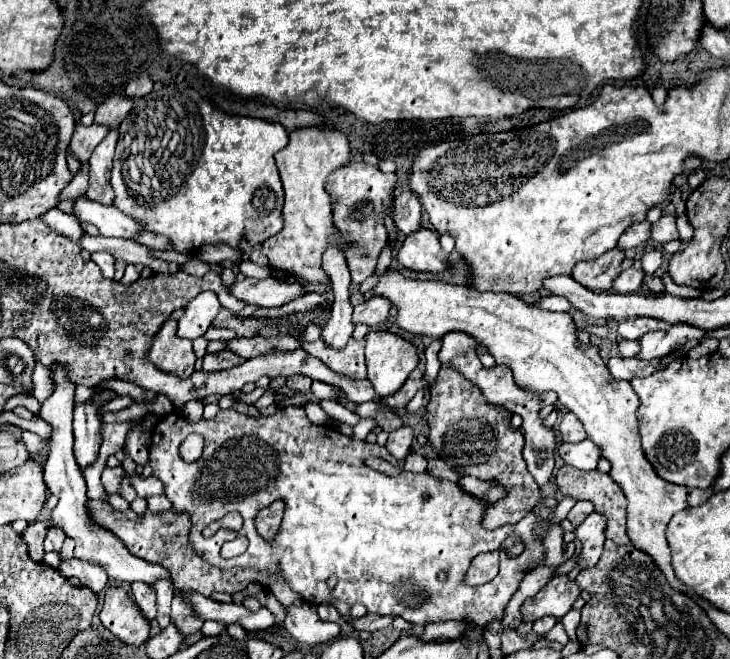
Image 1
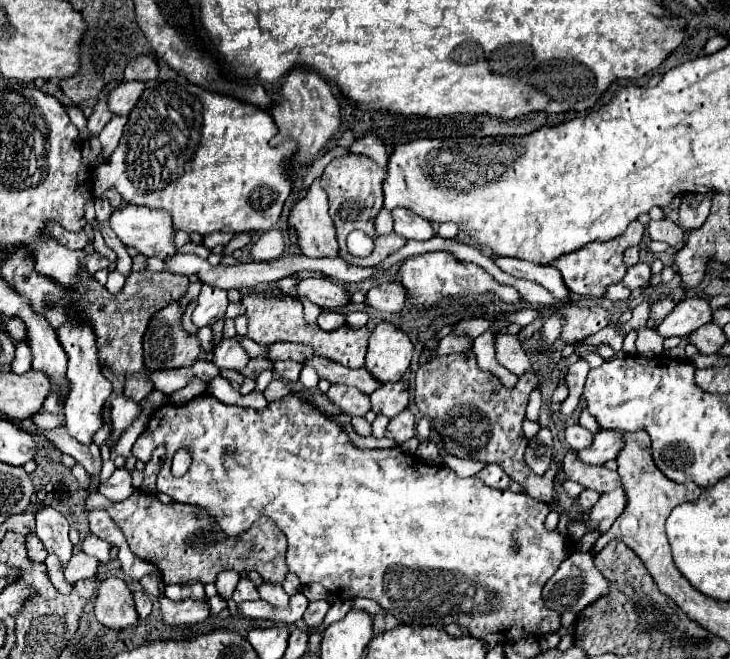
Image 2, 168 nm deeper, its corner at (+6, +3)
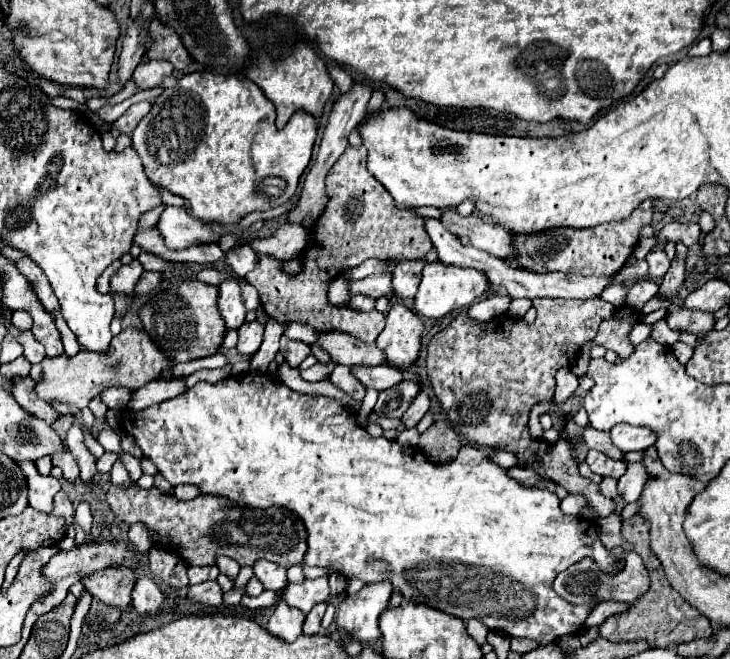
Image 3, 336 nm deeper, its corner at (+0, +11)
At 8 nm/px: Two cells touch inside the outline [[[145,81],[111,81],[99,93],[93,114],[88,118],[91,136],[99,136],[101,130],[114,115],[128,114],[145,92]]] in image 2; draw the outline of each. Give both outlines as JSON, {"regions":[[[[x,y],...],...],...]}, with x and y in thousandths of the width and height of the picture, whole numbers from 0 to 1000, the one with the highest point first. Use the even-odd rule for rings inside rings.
{"regions":[[[[168,123],[148,141],[149,167],[156,175],[175,173],[199,140],[199,123]]],[[[152,123],[141,134],[141,140],[136,141],[132,159],[127,162],[127,173],[122,176],[119,187],[121,199],[125,202],[125,206],[136,206],[138,197],[142,196],[144,190],[147,190],[156,176],[155,170],[149,167],[148,141],[163,129],[164,123]]]]}

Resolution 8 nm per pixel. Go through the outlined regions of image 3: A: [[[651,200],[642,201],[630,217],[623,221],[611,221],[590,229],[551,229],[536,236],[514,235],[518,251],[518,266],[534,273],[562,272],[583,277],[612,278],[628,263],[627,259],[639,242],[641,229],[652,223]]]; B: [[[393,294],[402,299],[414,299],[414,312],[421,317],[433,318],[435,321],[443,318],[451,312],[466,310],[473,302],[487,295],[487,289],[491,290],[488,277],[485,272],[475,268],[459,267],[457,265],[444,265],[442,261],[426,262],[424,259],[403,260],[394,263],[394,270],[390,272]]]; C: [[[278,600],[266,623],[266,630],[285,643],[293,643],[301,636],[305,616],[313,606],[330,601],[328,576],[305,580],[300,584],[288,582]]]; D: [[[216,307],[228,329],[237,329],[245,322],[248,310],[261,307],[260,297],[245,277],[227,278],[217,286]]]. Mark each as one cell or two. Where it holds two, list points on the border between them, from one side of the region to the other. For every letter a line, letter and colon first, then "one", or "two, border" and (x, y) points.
A: one
B: two, border (426, 262), (421, 269), (420, 280), (414, 298)
C: two, border (279, 601), (295, 606), (305, 614)
D: two, border (237, 279), (241, 300), (247, 310)

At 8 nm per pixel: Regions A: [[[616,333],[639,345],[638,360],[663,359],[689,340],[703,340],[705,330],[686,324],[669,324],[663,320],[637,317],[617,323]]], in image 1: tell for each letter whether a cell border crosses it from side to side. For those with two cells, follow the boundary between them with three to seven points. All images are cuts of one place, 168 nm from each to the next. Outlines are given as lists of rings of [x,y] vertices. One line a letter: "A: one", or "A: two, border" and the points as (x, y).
A: two, border (671, 326), (663, 330), (649, 331), (641, 335), (636, 341)

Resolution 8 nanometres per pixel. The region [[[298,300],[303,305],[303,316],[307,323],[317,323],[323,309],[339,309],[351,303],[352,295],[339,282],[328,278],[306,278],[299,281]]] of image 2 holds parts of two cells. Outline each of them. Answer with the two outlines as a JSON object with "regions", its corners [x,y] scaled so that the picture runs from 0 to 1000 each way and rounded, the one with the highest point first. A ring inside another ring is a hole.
{"regions":[[[[419,422],[410,426],[408,452],[421,451],[441,469],[464,469],[481,460],[482,448],[464,428],[449,422]]],[[[412,451],[408,452],[410,457],[412,457],[412,463],[415,463],[415,480],[418,487],[421,490],[434,490],[434,481],[437,481],[438,475],[442,473],[442,469],[437,466],[437,463],[433,463],[429,460],[425,454],[421,451]]]]}

